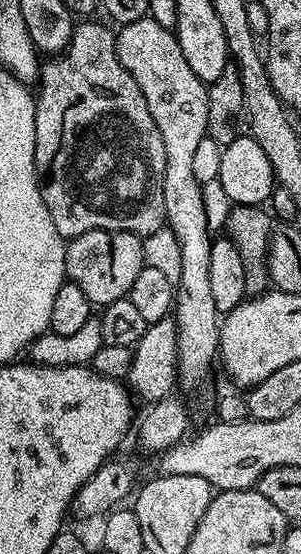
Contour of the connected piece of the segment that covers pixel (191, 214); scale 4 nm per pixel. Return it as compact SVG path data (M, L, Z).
M145 16L122 26L115 33L115 46L121 65L141 87L145 103L149 103L149 115L161 131L165 143L165 222L180 243L181 273L175 291L173 316L179 332L179 376L181 385L195 389L207 377L211 363L215 363L219 352L219 327L221 314L217 303L213 303L213 287L209 284L209 251L213 230L207 224L205 202L202 198L202 184L193 171L193 159L203 137L208 136L207 120L209 103L208 86L193 70L185 55L181 55L179 40L174 32L151 16Z

